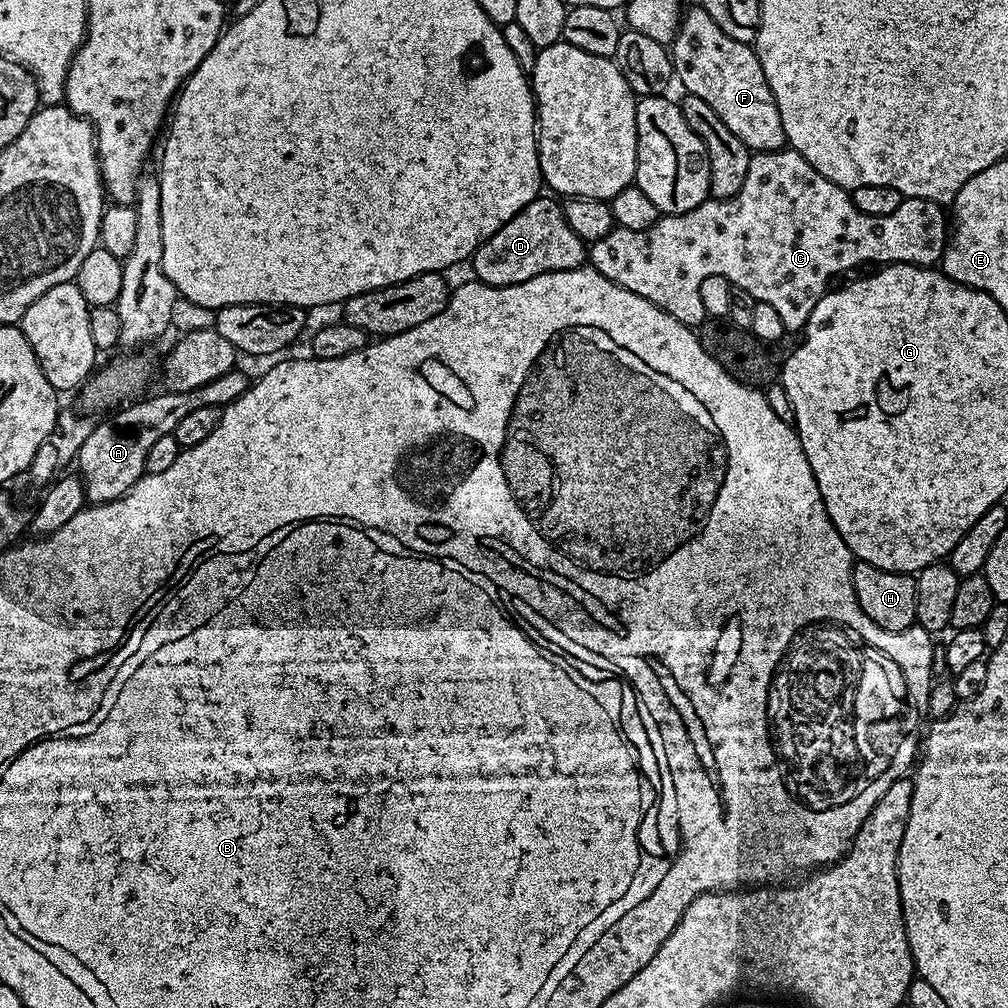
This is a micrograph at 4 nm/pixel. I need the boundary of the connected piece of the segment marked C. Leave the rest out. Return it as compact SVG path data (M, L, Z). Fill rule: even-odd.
M787 146L776 152L757 152L750 162L742 190L728 200L707 199L694 210L677 216L661 215L650 230L613 228L606 238L590 246L590 264L610 282L646 298L678 322L691 325L692 311L698 308L698 293L702 282L711 276L726 277L735 288L746 290L756 301L770 302L782 317L789 333L799 333L805 327L820 301L829 291L832 279L839 272L848 272L859 264L919 264L939 265L950 235L950 220L945 205L910 196L894 210L894 214L871 216L854 206L849 189L822 178L802 154Z

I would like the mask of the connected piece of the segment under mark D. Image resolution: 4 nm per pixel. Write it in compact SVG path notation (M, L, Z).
M541 194L530 201L523 210L514 214L514 218L510 218L510 222L506 222L506 226L502 226L502 230L478 246L470 261L471 275L475 279L495 288L505 288L530 282L530 278L538 278L538 274L574 270L585 263L584 240L570 230L570 222L566 222L561 201L547 195Z

